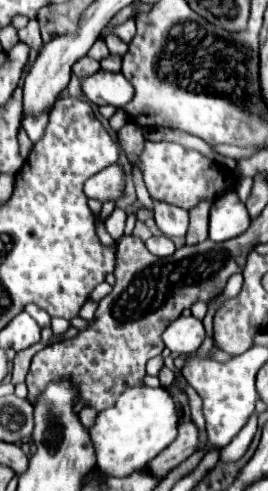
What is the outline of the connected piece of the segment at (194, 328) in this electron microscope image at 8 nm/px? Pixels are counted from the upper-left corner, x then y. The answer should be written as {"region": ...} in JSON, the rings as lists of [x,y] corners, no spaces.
{"region":[[[194,316],[176,318],[162,334],[164,346],[174,354],[192,354],[200,348],[204,340],[204,326]]]}

